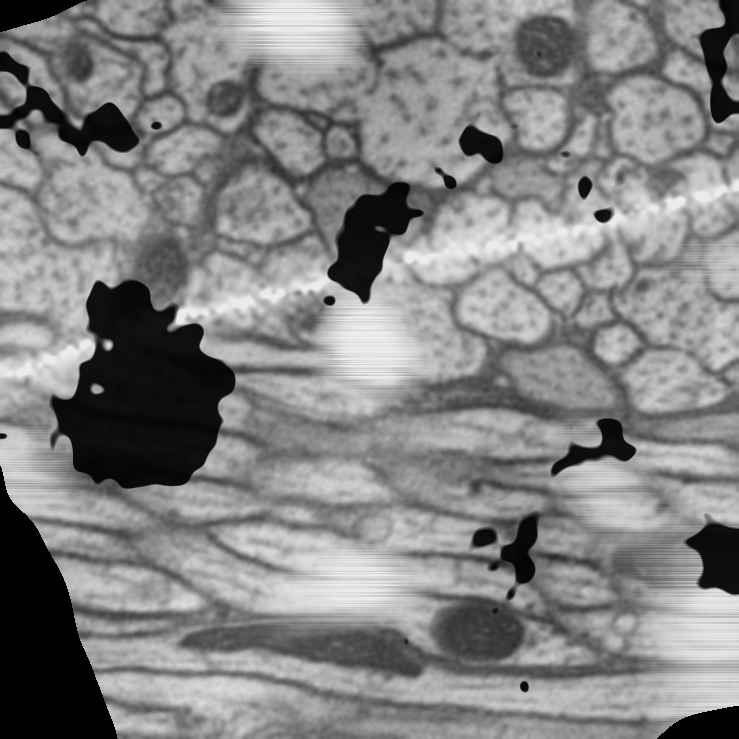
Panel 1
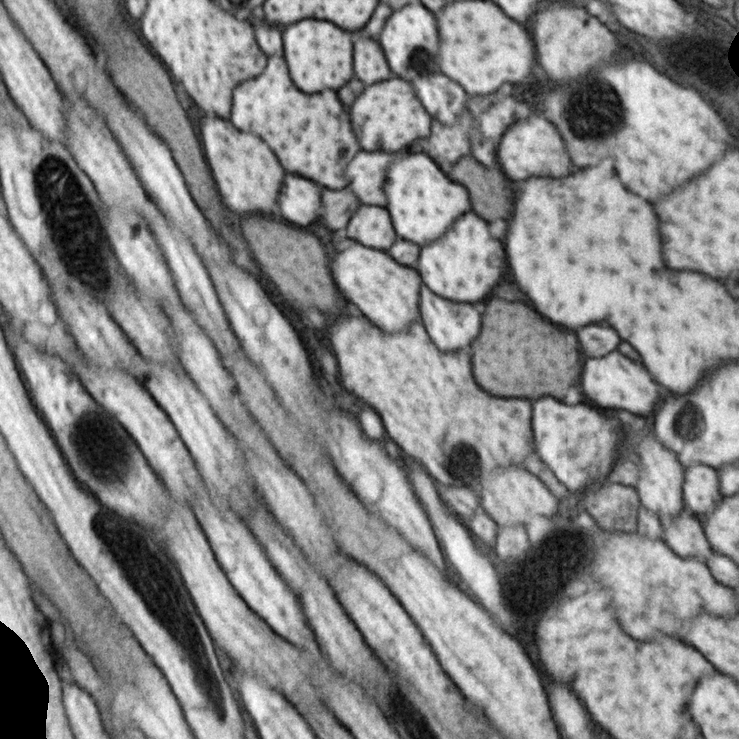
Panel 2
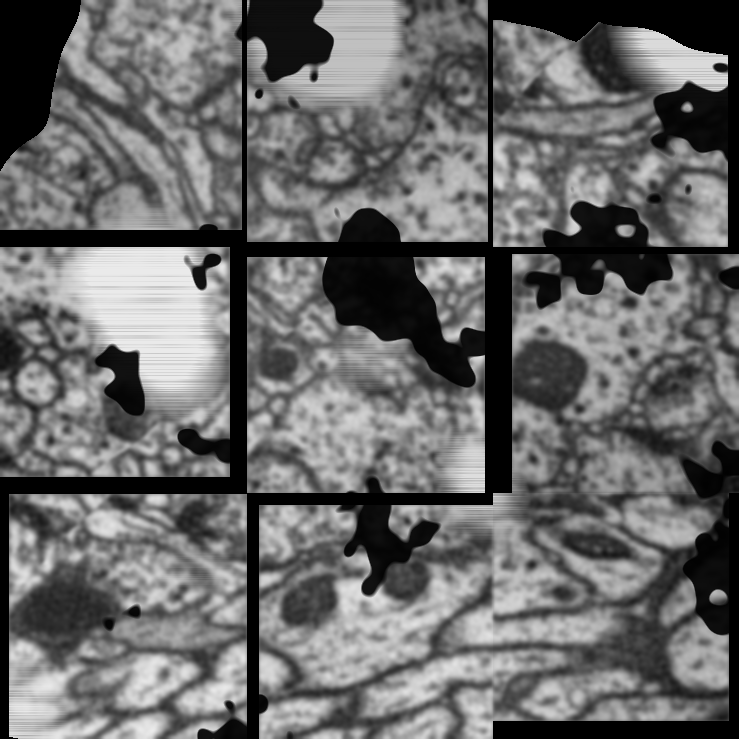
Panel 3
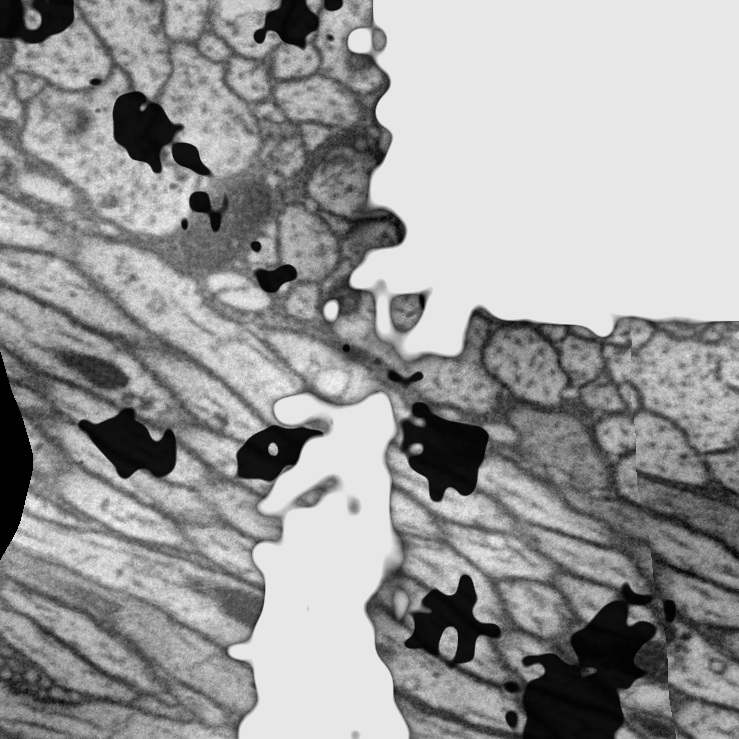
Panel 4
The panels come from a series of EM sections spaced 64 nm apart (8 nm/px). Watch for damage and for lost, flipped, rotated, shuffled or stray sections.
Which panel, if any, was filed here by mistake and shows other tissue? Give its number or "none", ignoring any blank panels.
3

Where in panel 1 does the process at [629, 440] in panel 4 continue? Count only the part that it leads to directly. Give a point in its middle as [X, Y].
[613, 344]

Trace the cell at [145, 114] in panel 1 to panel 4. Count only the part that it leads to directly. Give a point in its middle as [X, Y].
[292, 61]

